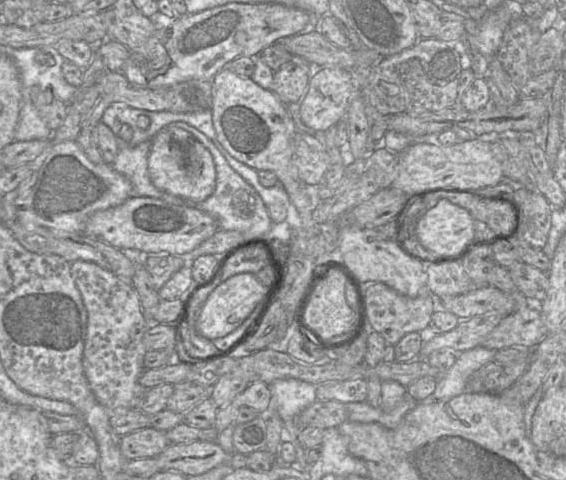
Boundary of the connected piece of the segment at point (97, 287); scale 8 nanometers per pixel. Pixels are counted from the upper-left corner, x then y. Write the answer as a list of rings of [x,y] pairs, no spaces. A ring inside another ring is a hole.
[[[72,262],[71,275],[88,317],[82,363],[89,386],[107,410],[133,408],[134,399],[146,390],[138,380],[145,370],[143,359],[148,350],[144,334],[149,322],[143,315],[139,296],[130,282],[92,262]]]

